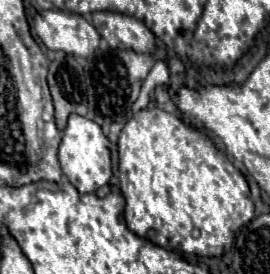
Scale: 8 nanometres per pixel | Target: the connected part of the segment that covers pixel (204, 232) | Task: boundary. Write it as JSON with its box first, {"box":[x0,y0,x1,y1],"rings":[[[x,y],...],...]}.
{"box":[118,108,254,256],"rings":[[[146,108],[146,110],[134,112],[134,116],[126,122],[126,126],[120,132],[118,154],[120,154],[120,190],[126,198],[126,208],[124,208],[126,224],[138,236],[142,236],[142,238],[166,248],[166,250],[186,252],[186,254],[196,254],[196,256],[222,256],[224,252],[228,252],[232,248],[236,232],[254,218],[254,202],[250,198],[250,188],[248,188],[244,174],[230,162],[230,158],[226,154],[218,152],[218,148],[214,146],[214,142],[206,134],[202,134],[198,128],[186,124],[178,114],[170,114],[170,112],[160,110],[160,108]]]}

